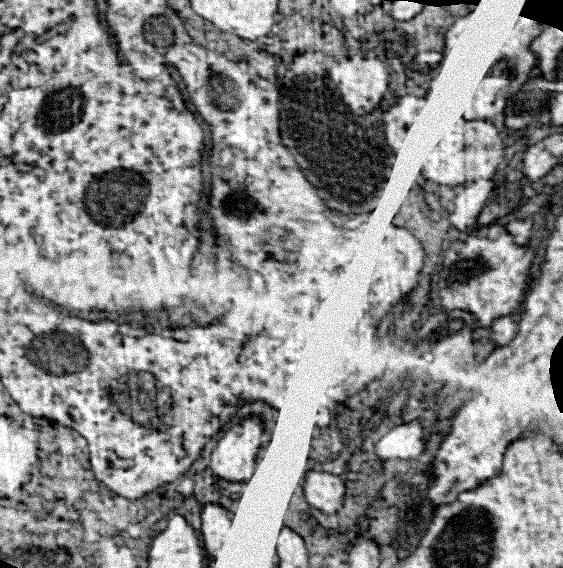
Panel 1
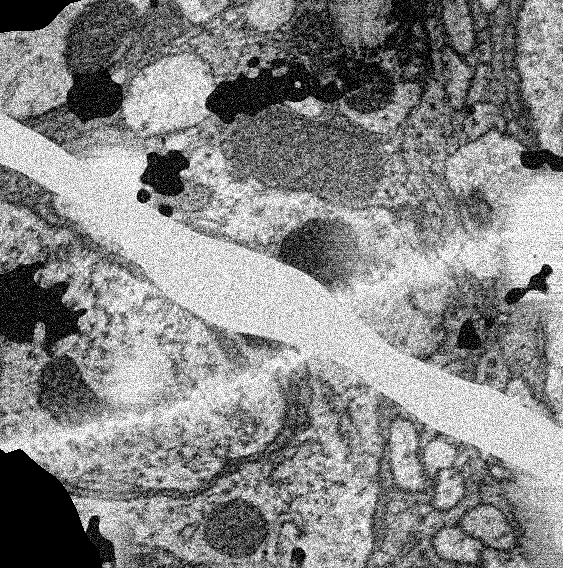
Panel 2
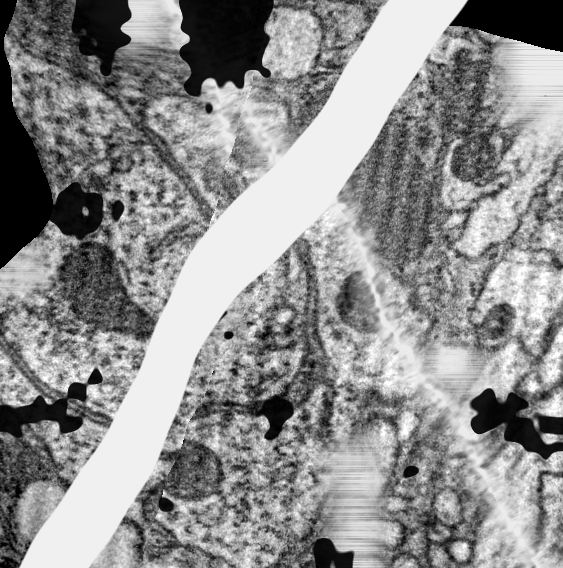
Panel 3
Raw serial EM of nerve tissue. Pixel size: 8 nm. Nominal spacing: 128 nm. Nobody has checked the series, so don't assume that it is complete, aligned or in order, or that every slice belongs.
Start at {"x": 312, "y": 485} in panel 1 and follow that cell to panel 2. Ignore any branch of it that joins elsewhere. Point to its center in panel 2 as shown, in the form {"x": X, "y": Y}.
{"x": 450, "y": 488}

